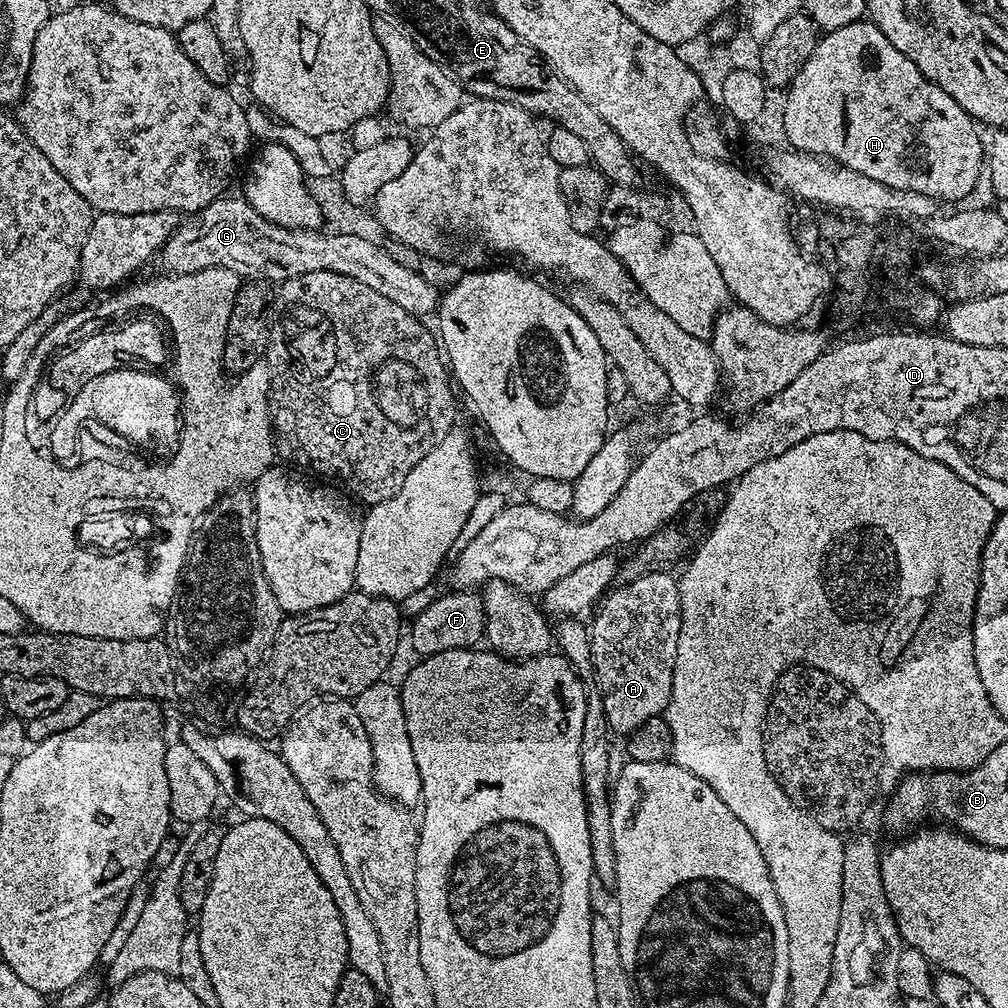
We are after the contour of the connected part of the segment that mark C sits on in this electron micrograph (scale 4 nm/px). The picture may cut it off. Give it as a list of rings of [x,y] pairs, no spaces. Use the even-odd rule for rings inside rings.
[[[311,272],[305,276],[295,276],[292,280],[285,280],[279,285],[279,288],[280,297],[278,297],[277,300],[275,297],[270,304],[270,327],[268,330],[268,351],[266,353],[266,367],[272,372],[270,393],[271,426],[274,429],[279,453],[281,450],[286,459],[293,460],[294,463],[301,464],[302,467],[309,468],[312,472],[317,472],[317,474],[320,475],[317,477],[323,478],[325,481],[331,482],[333,485],[341,484],[341,486],[336,486],[343,489],[345,493],[347,493],[346,491],[353,492],[353,494],[364,503],[364,506],[386,502],[394,494],[398,494],[402,482],[406,482],[406,474],[410,474],[410,470],[414,470],[414,466],[418,466],[418,462],[422,462],[422,458],[426,458],[426,454],[430,454],[430,450],[434,450],[434,446],[438,446],[444,440],[449,439],[450,433],[454,428],[454,425],[452,425],[456,420],[456,396],[452,393],[452,388],[454,390],[454,384],[450,379],[449,369],[446,367],[445,361],[442,359],[442,352],[438,347],[437,337],[433,335],[433,333],[432,336],[428,333],[428,328],[424,325],[425,321],[423,319],[413,316],[412,313],[407,312],[406,310],[402,310],[402,306],[390,302],[390,298],[382,298],[382,294],[378,294],[378,290],[370,290],[370,286],[362,286],[362,282],[358,282],[346,274],[338,274],[337,272]]]

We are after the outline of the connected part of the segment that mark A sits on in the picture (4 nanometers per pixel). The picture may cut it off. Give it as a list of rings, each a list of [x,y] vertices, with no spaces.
[[[671,571],[655,572],[654,574],[646,574],[642,578],[634,578],[634,582],[630,582],[629,584],[613,587],[611,591],[599,601],[598,607],[594,612],[596,617],[593,618],[592,624],[590,620],[590,635],[592,638],[590,642],[590,654],[592,655],[590,668],[593,673],[596,671],[596,684],[600,687],[600,689],[598,689],[598,695],[604,707],[608,727],[615,735],[617,732],[620,738],[627,738],[631,732],[636,730],[638,726],[645,724],[650,718],[664,716],[668,711],[668,703],[672,697],[674,662],[678,654],[678,634],[680,633],[680,585],[677,577],[672,575],[673,573]]]

